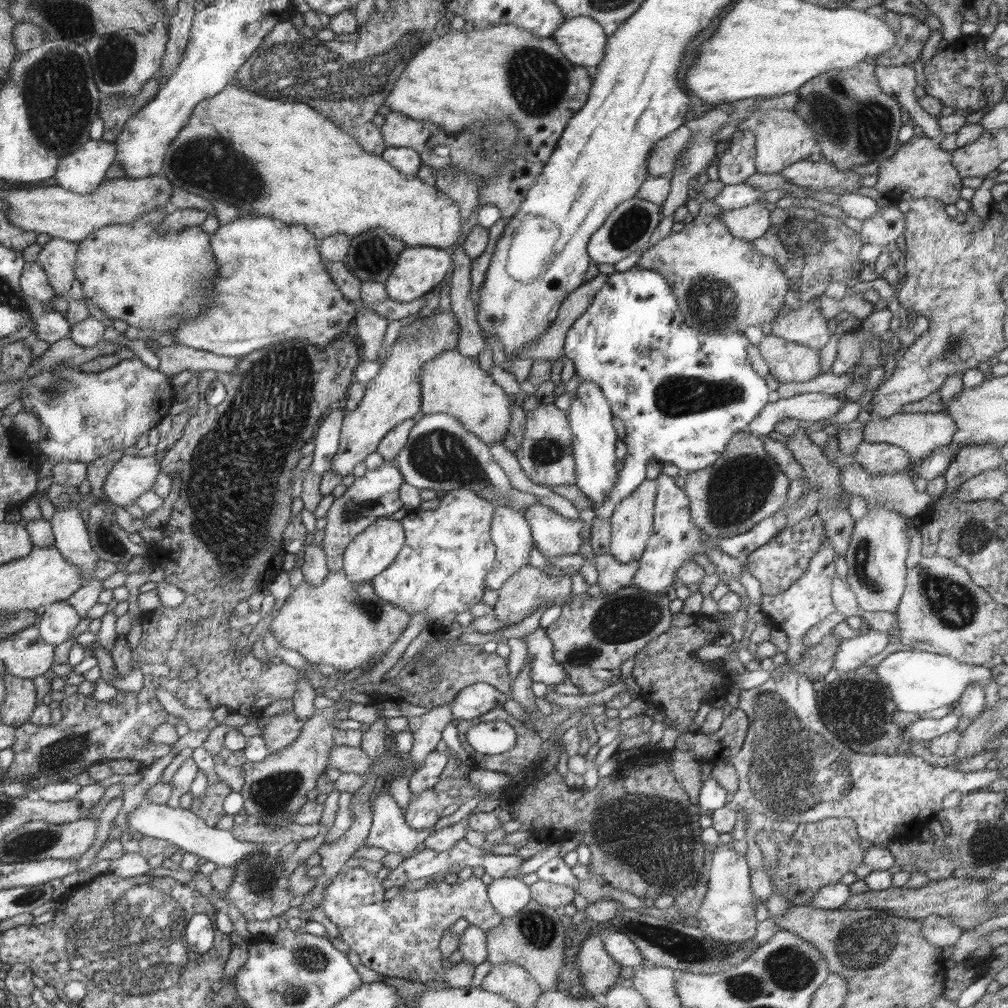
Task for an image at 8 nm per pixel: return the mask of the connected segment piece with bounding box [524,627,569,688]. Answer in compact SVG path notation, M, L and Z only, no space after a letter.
M537 628L524 637L524 640L527 643L528 655L532 655L530 677L533 682L542 682L553 688L569 679L562 664L554 659L552 641L543 628Z

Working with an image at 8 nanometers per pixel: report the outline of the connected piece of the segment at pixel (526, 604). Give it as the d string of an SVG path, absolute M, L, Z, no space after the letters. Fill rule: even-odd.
M524 565L518 571L514 571L514 574L510 575L504 585L497 590L499 598L493 606L493 611L499 620L503 620L506 626L510 626L510 624L516 624L530 616L534 610L539 608L540 604L547 600L571 594L572 589L570 577L549 576L538 567Z

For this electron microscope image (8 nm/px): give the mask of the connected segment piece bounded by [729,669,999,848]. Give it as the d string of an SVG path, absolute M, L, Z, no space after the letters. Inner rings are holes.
M784 671L780 677L772 677L767 682L764 682L761 686L756 688L750 688L750 690L740 690L740 701L738 702L738 709L747 714L750 719L750 728L747 733L747 739L743 744L741 752L736 757L731 757L729 763L734 766L739 777L738 790L731 796L731 801L734 802L739 809L750 812L758 812L771 818L771 821L790 821L797 823L798 825L803 823L821 822L828 817L848 817L857 825L857 834L860 834L861 840L868 840L872 845L887 848L893 843L900 843L901 841L910 841L915 839L919 841L920 834L923 828L927 828L930 820L936 815L937 811L942 808L942 802L946 798L946 794L950 792L961 792L966 794L972 791L978 791L989 786L990 783L996 781L999 778L999 773L995 769L994 771L988 771L986 769L975 772L959 772L952 767L938 768L929 764L922 757L910 755L910 756L887 756L886 754L861 754L855 752L852 748L849 748L840 742L828 728L824 725L821 715L818 711L817 705L817 693L814 690L814 684L812 680L809 680L808 675L802 671Z

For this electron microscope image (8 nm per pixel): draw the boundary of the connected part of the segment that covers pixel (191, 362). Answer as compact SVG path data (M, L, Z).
M158 346L158 349L153 352L160 360L160 372L168 374L170 378L184 370L200 373L203 370L232 372L238 367L236 357L217 356L212 352L195 350L188 346Z

